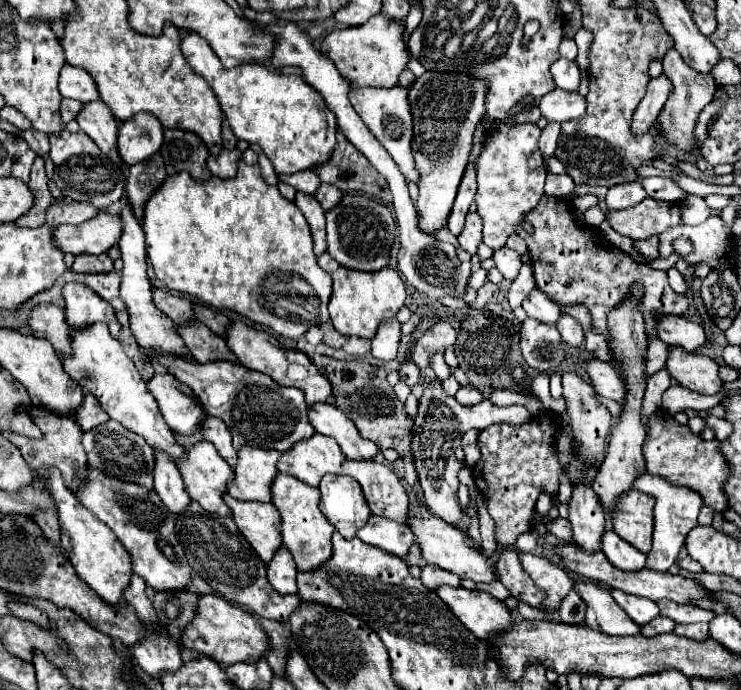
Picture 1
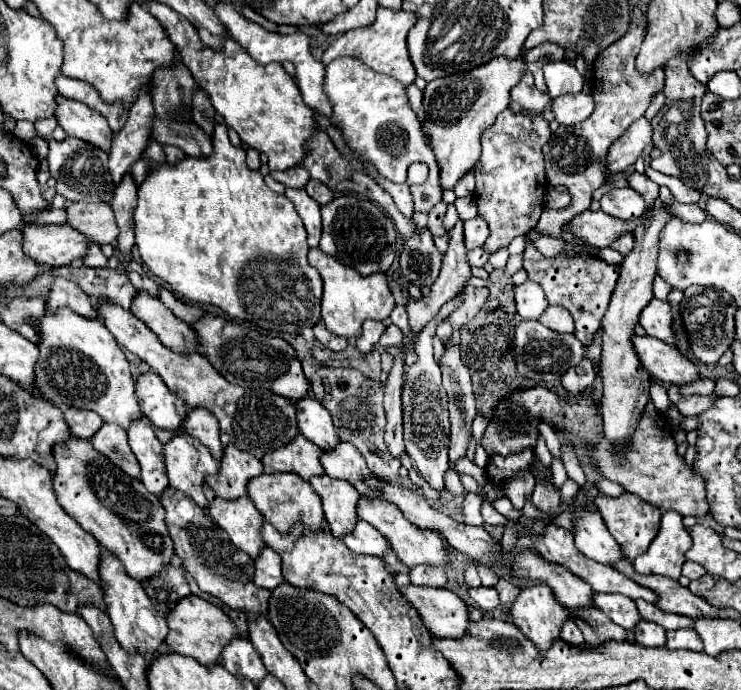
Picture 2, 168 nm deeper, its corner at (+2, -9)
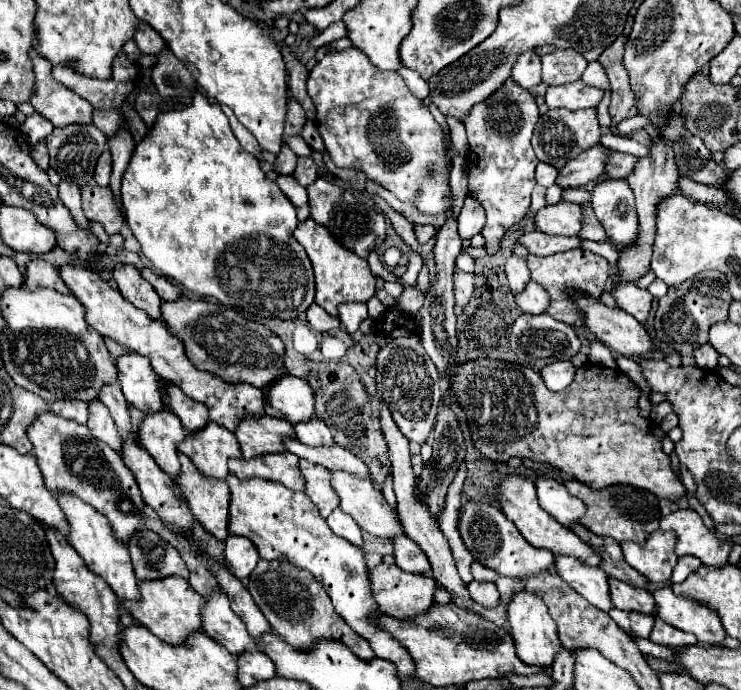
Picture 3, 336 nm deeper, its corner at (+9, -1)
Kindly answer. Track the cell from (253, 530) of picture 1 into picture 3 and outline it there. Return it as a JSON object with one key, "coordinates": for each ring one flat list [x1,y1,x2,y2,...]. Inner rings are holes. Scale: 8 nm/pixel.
{"coordinates":[[180,454,182,472,178,486,188,500,188,506,196,520,218,540,226,540,228,532,228,510,230,510,230,488,224,480,212,480,202,476,198,468]]}

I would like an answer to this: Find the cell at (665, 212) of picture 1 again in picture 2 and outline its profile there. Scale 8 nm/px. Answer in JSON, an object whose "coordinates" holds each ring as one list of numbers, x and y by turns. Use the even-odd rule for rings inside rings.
{"coordinates":[[585,210,579,216,569,220,569,228,571,234,575,238,581,238,583,242,597,246,597,248,605,248,607,244,611,244,617,236,633,232,635,226,641,224,643,218,637,218,633,222,623,222,617,218,611,218,609,214,605,214,603,210]]}

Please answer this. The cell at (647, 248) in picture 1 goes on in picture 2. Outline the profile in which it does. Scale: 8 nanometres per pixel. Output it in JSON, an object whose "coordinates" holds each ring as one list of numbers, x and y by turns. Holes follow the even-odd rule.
{"coordinates":[[623,234,623,236,619,236,617,240,611,242,611,248,617,250,617,252,621,252,623,256,627,256,627,254,631,252,631,248,633,248,633,236,631,236,631,234]]}

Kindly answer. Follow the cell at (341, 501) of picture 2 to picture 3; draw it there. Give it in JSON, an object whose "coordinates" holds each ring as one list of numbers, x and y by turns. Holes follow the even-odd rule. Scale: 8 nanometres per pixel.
{"coordinates":[[300,460,300,472,306,478,306,494,310,496,310,500,318,506,320,516,328,518,332,510,338,508,340,498,336,496,334,488,332,488,332,476,330,472,320,466,320,464,312,464,308,460]]}

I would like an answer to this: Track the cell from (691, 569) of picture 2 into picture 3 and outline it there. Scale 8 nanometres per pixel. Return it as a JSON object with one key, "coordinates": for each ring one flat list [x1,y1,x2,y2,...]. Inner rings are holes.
{"coordinates":[[682,556,682,558,678,558,678,564,676,564,674,574,672,574,672,582,682,582,682,580,686,580,688,574,696,572,700,564,702,564,702,562,700,562,696,556]]}

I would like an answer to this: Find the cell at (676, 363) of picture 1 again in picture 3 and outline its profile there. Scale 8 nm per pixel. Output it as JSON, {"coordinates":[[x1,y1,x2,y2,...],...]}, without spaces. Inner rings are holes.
{"coordinates":[[574,294,574,300,586,316,586,328,610,350,628,358,648,358,654,342,636,318,628,316,624,310,608,308,600,300,592,300,582,294]]}

